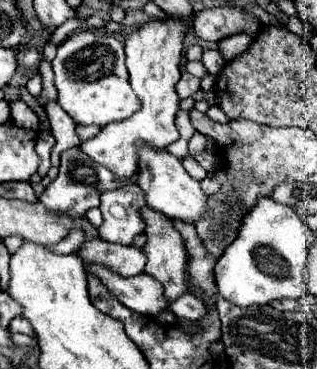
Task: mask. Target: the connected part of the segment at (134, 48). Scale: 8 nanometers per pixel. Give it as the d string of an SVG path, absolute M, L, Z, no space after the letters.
M168 16L164 20L154 20L154 22L144 24L142 28L138 28L136 32L132 32L126 38L126 68L128 68L128 74L130 74L130 86L132 86L134 94L140 100L140 110L136 110L126 122L104 126L98 136L94 136L92 140L80 144L80 148L92 160L96 160L98 164L110 168L120 178L128 178L138 170L138 162L140 162L138 142L144 142L146 146L150 146L154 150L164 150L168 144L178 140L178 130L174 126L174 116L180 110L180 98L178 98L178 92L176 92L176 84L180 80L180 56L182 56L184 32L186 32L184 20L170 20L170 16Z

